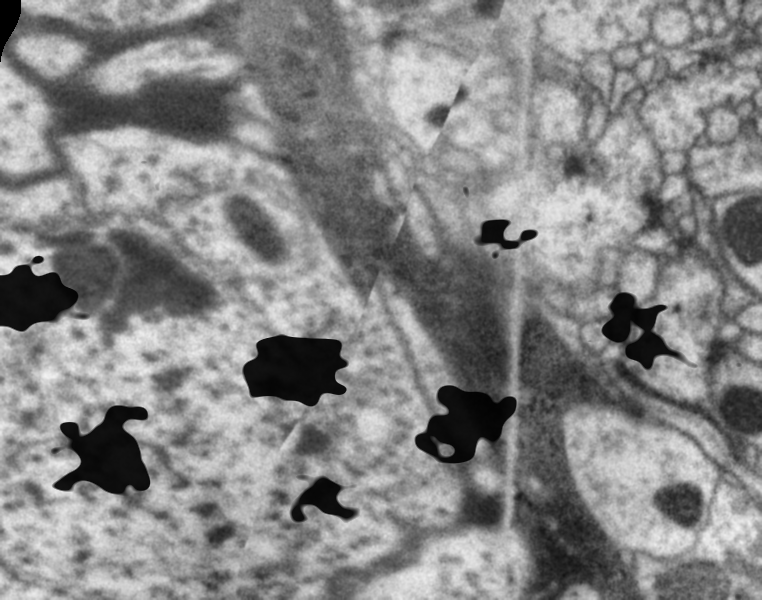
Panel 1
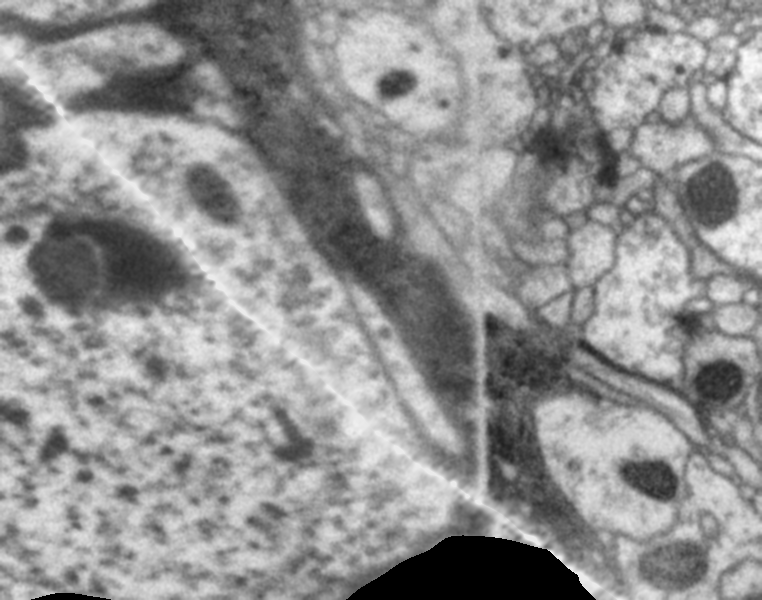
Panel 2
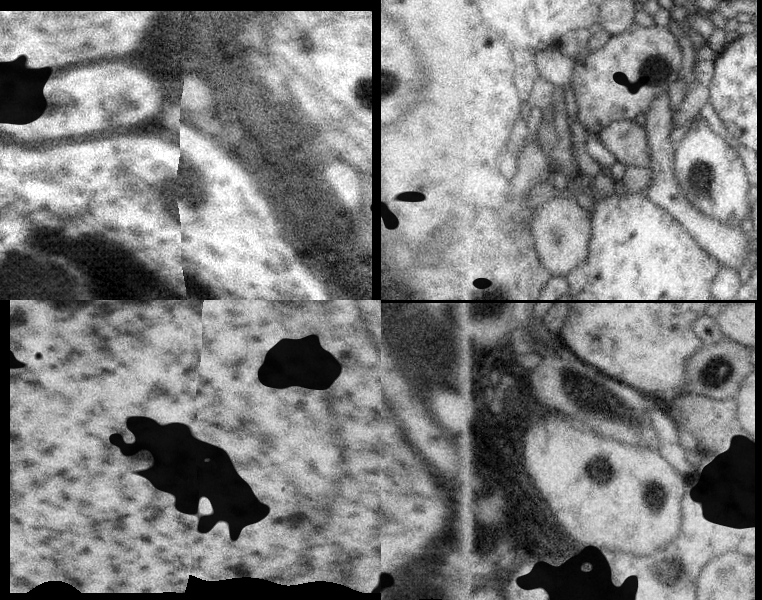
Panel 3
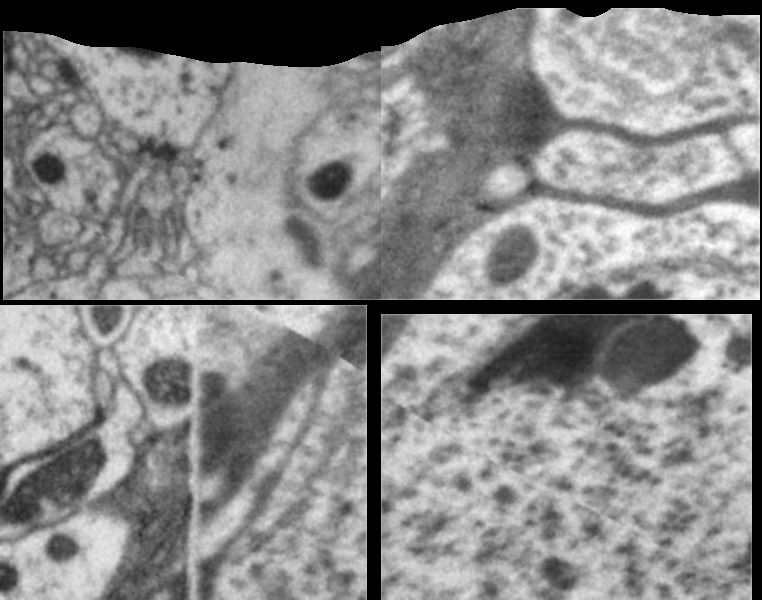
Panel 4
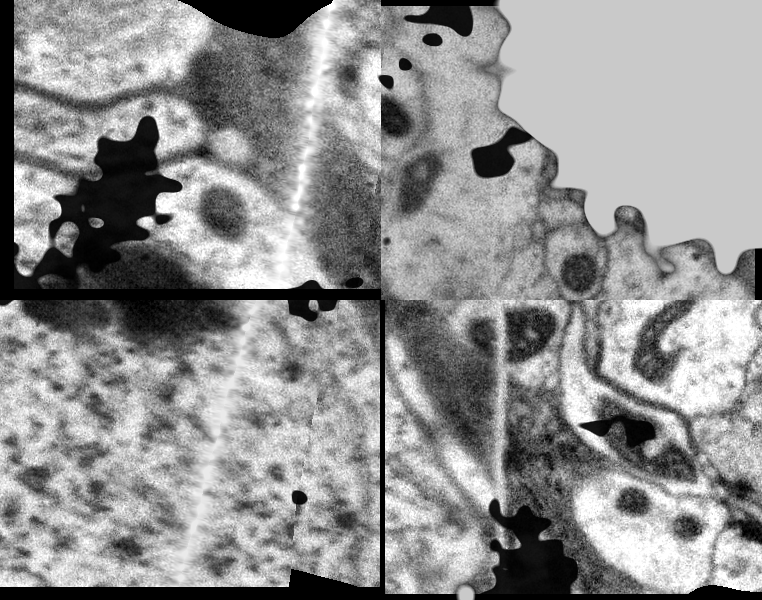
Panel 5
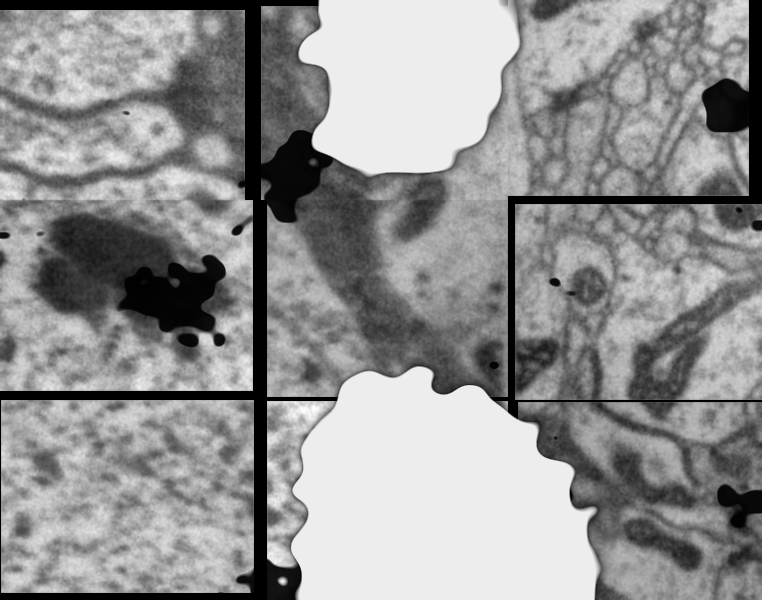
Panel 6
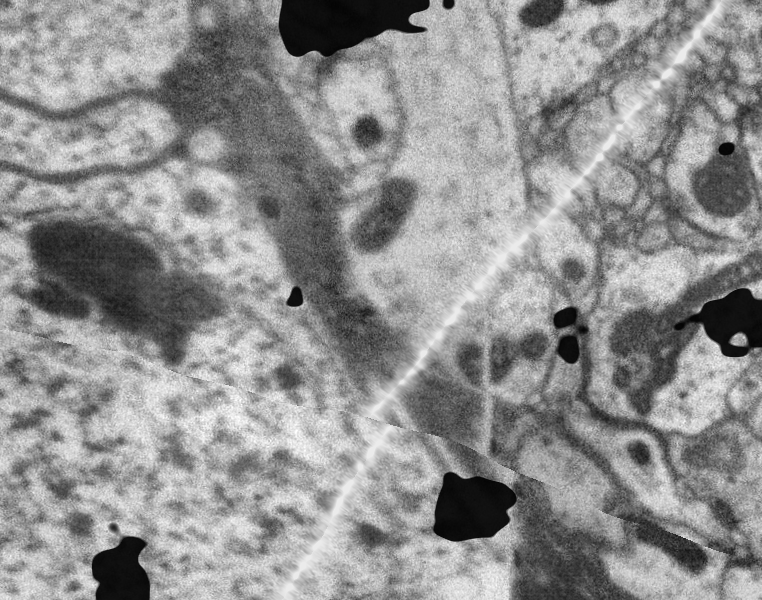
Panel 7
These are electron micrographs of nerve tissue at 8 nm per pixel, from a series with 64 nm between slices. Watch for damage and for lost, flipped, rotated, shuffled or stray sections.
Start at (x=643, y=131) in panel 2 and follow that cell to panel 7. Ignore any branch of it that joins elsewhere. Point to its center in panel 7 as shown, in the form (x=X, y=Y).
(x=617, y=186)

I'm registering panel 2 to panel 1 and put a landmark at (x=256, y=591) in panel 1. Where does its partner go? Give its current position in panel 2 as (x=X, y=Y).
(x=247, y=599)

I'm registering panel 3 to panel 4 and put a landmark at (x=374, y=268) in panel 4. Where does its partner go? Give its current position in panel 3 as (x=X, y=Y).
(x=323, y=179)

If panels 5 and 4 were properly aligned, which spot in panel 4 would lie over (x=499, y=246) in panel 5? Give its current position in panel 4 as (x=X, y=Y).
(x=203, y=295)

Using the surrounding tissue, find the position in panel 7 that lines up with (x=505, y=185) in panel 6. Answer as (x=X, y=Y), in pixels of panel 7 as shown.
(x=483, y=181)

